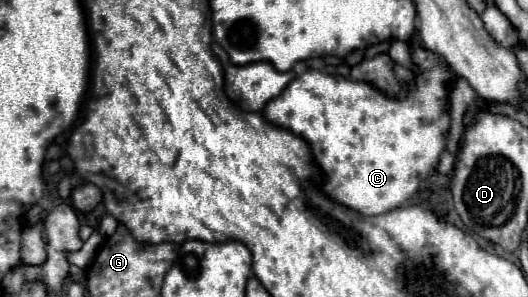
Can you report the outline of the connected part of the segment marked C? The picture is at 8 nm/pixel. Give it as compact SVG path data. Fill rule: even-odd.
M415 46L413 60L419 64L421 74L415 78L415 88L411 88L411 94L403 102L387 98L381 94L381 90L365 82L353 82L339 76L329 76L319 70L307 70L289 82L283 94L273 98L263 110L263 118L267 122L293 132L309 144L311 156L323 172L321 192L363 216L383 214L411 198L431 172L433 164L439 160L439 154L445 146L445 132L449 130L445 98L449 96L447 84L453 76L449 74L447 64L425 48Z

